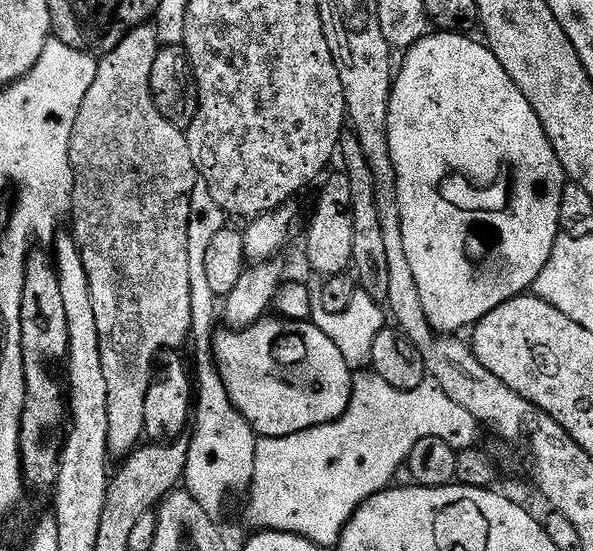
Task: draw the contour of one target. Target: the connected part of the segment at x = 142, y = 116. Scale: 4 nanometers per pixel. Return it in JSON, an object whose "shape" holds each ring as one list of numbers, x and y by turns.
{"shape":[[145,23,139,28,133,28,122,39,120,46,116,46,116,50,105,53,98,60,96,79,93,80,92,87,88,89,88,94,84,94,84,102,80,102,80,114,76,114,76,126,72,126,70,148,71,166,74,167,72,235,77,240,78,249,84,258,84,270,88,270,88,290,92,290,92,311,96,314,96,330,100,334,100,362,104,365,104,379,108,385,108,450,114,458,129,456,143,443,146,431,144,402,148,399,148,386,154,380,156,365,159,363,158,355,168,351,169,348,178,348,182,343,187,343,190,340,192,326,192,281,188,278,188,218,192,186,199,178,192,162,192,154,188,150,185,131,172,126,172,122,168,122,168,118,164,118,164,114,156,110,156,102,152,98,152,62,156,62,159,47,158,31,149,23]]}

